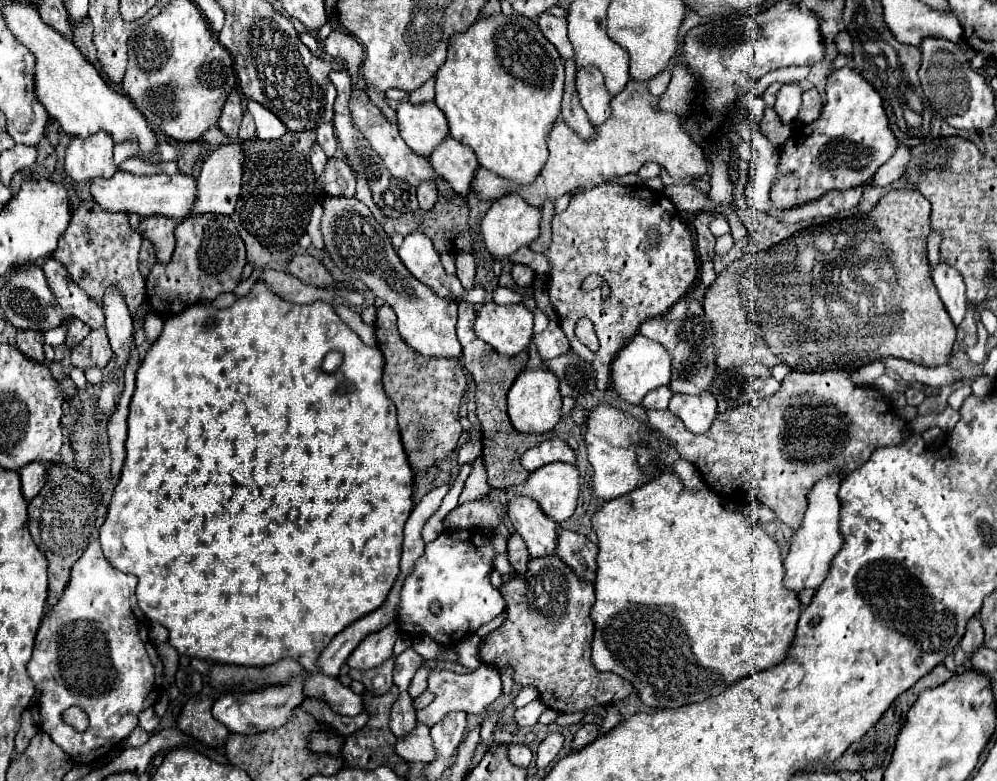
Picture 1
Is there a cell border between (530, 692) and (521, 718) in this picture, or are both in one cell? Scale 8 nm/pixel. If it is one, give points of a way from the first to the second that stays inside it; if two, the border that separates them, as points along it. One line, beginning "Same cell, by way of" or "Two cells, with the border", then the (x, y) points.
Two cells, with the border (516, 707), (525, 707), (526, 705), (528, 705), (528, 703), (531, 703), (532, 701), (539, 699)

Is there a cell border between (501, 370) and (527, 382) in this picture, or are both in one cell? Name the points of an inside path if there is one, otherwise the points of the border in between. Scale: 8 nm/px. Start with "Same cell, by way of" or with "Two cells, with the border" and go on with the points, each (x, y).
Two cells, with the border (527, 369), (524, 369), (522, 374), (518, 375), (518, 378), (514, 381), (507, 394), (507, 412), (510, 421), (518, 433), (541, 435), (551, 432)

